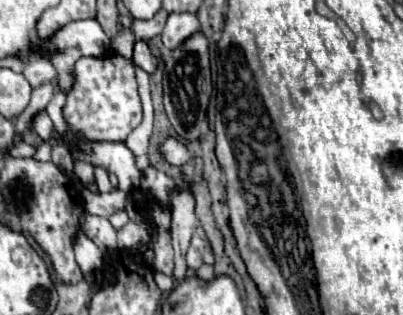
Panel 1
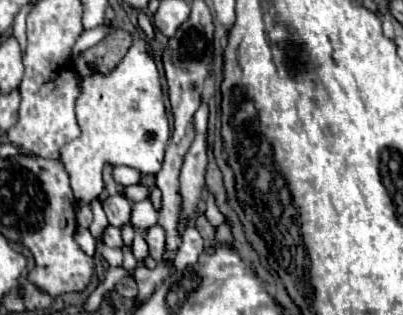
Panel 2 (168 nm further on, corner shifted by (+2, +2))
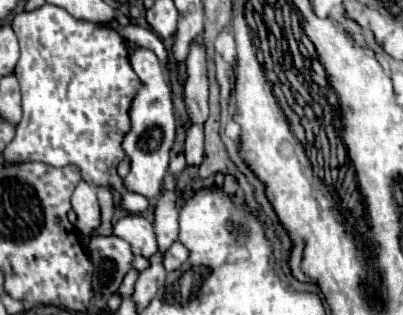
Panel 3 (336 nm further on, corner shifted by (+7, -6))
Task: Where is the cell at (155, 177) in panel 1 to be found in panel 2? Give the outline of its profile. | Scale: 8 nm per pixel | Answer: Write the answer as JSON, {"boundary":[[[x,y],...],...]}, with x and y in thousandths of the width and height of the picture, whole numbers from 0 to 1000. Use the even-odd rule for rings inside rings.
{"boundary":[[[288,527],[283,565],[288,565],[288,578],[298,578],[308,590],[328,590],[347,571],[347,546],[333,546],[333,533],[323,533],[323,527]]]}

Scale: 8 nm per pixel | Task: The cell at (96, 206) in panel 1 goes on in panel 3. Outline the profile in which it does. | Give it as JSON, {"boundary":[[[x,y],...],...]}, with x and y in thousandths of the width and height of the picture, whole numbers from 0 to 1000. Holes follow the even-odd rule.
{"boundary":[[[315,679],[295,692],[280,717],[280,743],[310,762],[330,787],[335,813],[345,806],[355,819],[375,819],[390,800],[380,711],[365,692],[355,692],[350,679]]]}

